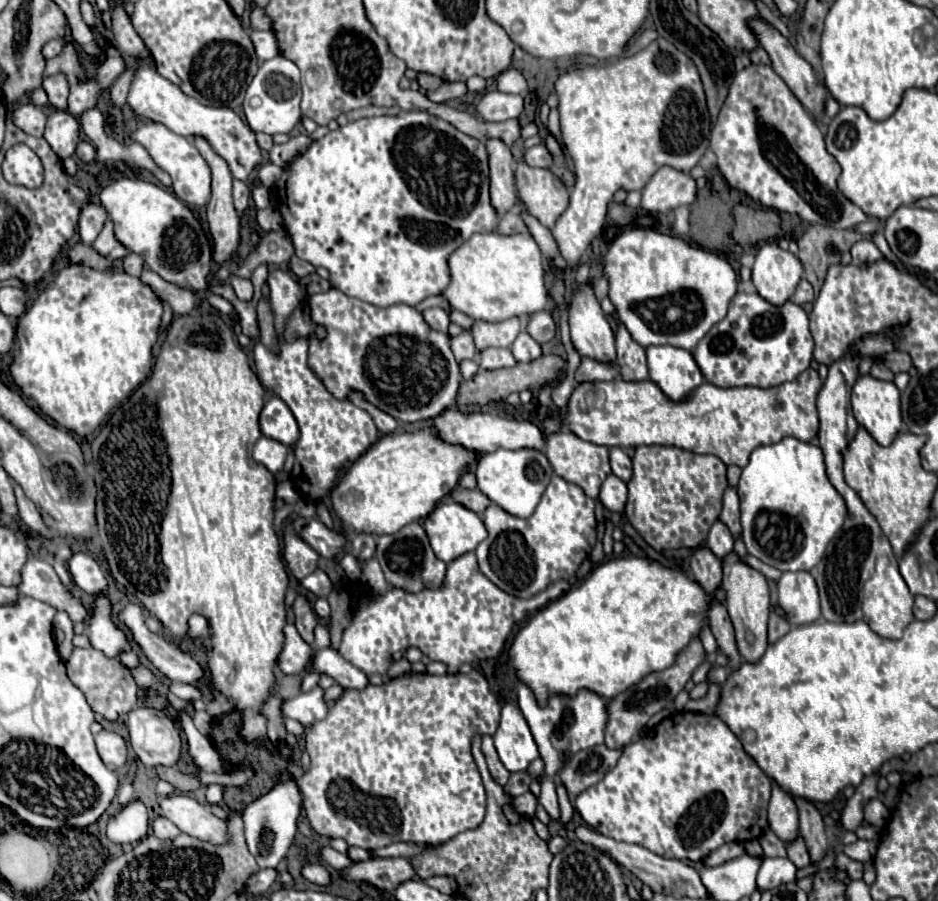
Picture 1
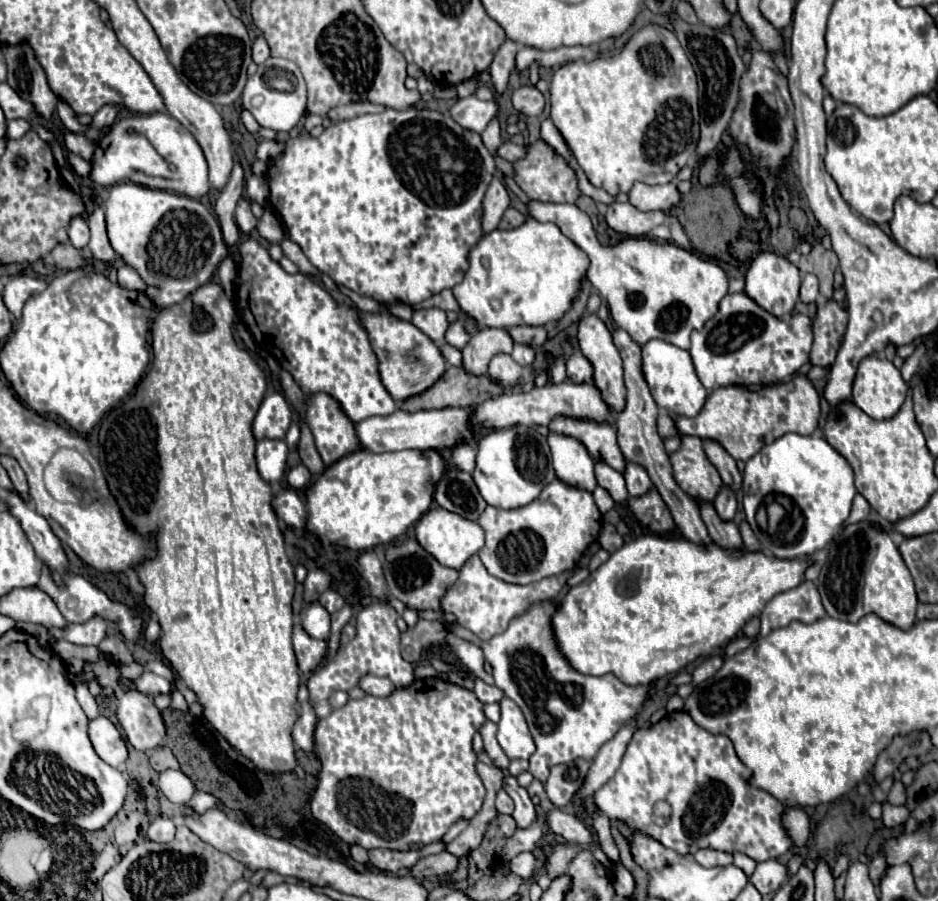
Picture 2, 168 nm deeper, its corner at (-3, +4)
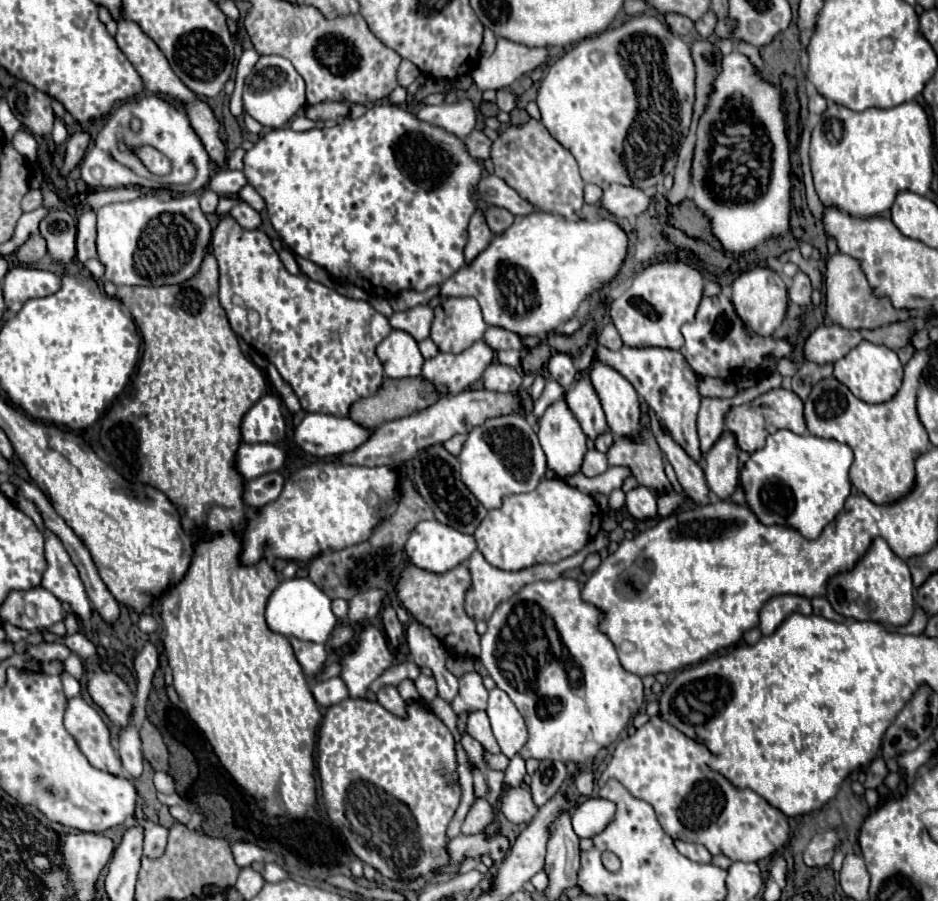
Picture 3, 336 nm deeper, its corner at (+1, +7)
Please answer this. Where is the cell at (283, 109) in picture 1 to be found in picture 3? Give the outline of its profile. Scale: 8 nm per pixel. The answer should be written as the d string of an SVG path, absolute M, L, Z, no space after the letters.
M261 56L245 82L245 112L269 128L285 126L301 106L305 106L305 82L283 56Z

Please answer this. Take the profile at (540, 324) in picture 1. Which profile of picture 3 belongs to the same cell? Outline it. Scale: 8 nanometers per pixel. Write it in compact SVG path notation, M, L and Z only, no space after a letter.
M491 326L491 328L487 328L487 332L485 332L483 338L497 352L499 350L509 350L509 348L513 348L513 350L521 350L523 348L523 338L517 336L515 332L505 330L505 328Z

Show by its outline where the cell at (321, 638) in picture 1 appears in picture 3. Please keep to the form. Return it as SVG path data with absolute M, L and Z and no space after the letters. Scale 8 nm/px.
M307 578L283 580L277 590L271 594L265 610L265 620L269 628L283 636L295 636L299 640L311 640L325 644L337 626L337 618L331 612L331 600Z

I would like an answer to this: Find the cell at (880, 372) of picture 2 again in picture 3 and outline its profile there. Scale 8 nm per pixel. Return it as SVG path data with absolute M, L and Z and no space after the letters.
M861 342L847 356L835 362L835 378L841 380L841 384L845 384L859 400L865 400L867 404L883 404L885 400L891 400L901 388L903 366L893 350L871 342Z

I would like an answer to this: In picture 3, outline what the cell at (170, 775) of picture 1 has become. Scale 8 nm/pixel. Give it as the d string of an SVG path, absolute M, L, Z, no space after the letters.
M141 724L141 742L143 754L153 766L153 770L167 770L169 768L169 752L161 740L161 734L151 724Z

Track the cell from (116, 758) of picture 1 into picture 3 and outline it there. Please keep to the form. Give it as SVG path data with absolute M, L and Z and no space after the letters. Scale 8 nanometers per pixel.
M83 698L67 700L65 728L77 740L81 752L95 768L123 776L123 766L111 744L109 728L99 712Z

